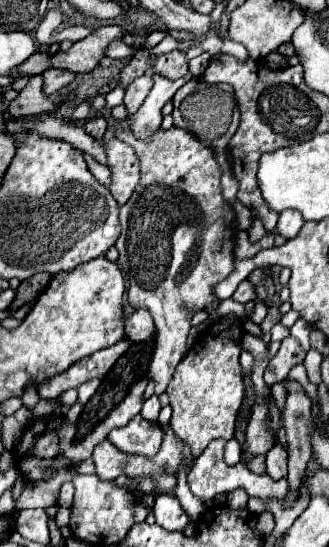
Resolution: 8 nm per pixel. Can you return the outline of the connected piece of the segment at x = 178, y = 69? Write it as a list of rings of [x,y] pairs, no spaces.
[[[173,50],[157,58],[157,62],[153,64],[153,72],[159,72],[171,80],[185,78],[189,74],[189,60],[181,50]]]

